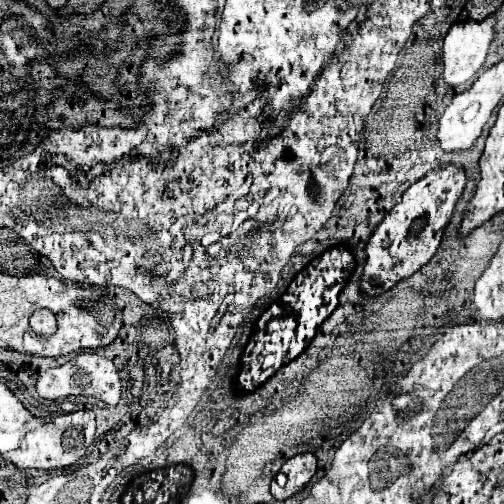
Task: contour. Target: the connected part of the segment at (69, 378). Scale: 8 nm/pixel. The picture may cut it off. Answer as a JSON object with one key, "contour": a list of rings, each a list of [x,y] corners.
{"contour":[[[76,354],[74,360],[66,362],[64,366],[50,368],[38,378],[38,394],[46,400],[60,400],[68,396],[92,396],[102,400],[108,406],[116,406],[120,400],[120,376],[112,360],[102,358],[98,354]]]}

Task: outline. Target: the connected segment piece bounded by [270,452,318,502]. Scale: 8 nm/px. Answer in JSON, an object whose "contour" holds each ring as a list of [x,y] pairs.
{"contour":[[[304,452],[304,454],[298,454],[294,458],[290,458],[284,466],[282,466],[282,472],[286,474],[288,482],[284,488],[280,488],[276,482],[272,482],[272,496],[276,500],[288,500],[290,496],[294,496],[296,492],[300,492],[308,482],[310,478],[316,474],[316,468],[318,468],[318,460],[314,454],[310,452]]]}

